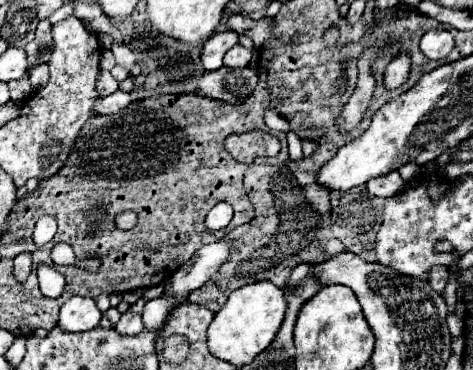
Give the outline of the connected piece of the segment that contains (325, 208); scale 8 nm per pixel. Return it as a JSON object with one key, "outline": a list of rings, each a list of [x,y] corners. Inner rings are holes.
{"outline":[[[286,162],[276,166],[250,166],[246,170],[244,188],[256,210],[254,224],[234,242],[228,262],[216,272],[216,276],[188,296],[190,302],[218,312],[234,288],[258,280],[272,280],[274,284],[284,286],[284,280],[296,264],[322,262],[326,256],[346,250],[330,230],[330,190],[316,180],[302,184],[302,176],[304,174],[298,170],[296,162],[292,168],[288,168]]]}

